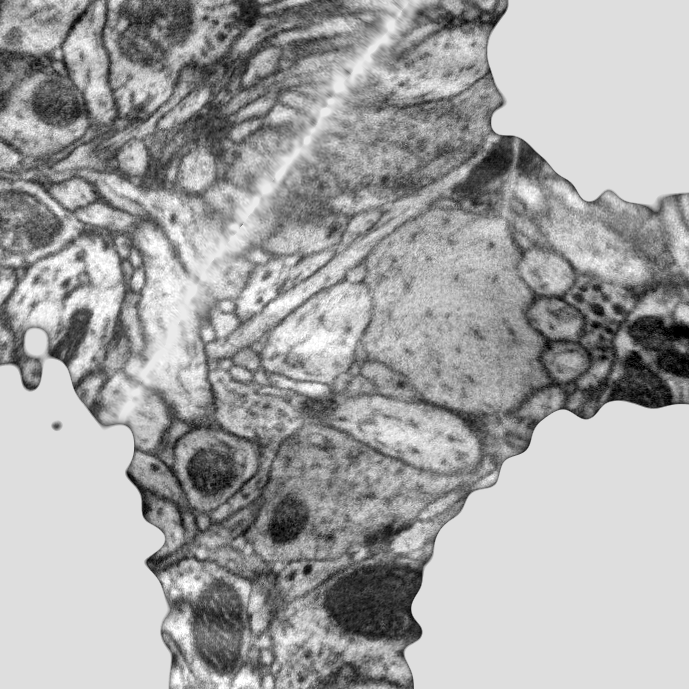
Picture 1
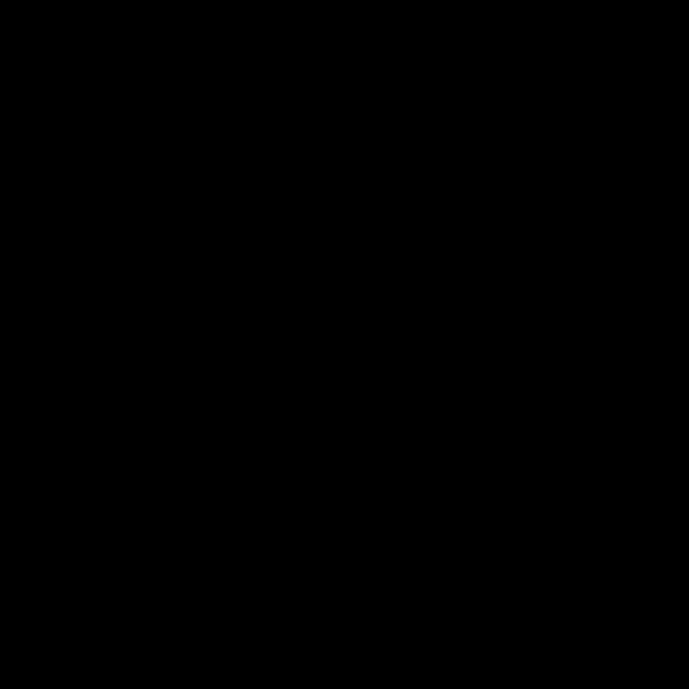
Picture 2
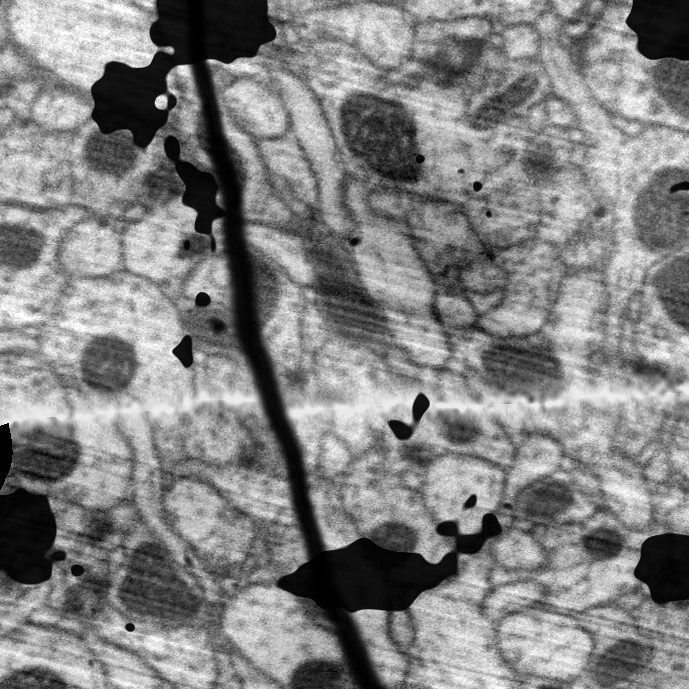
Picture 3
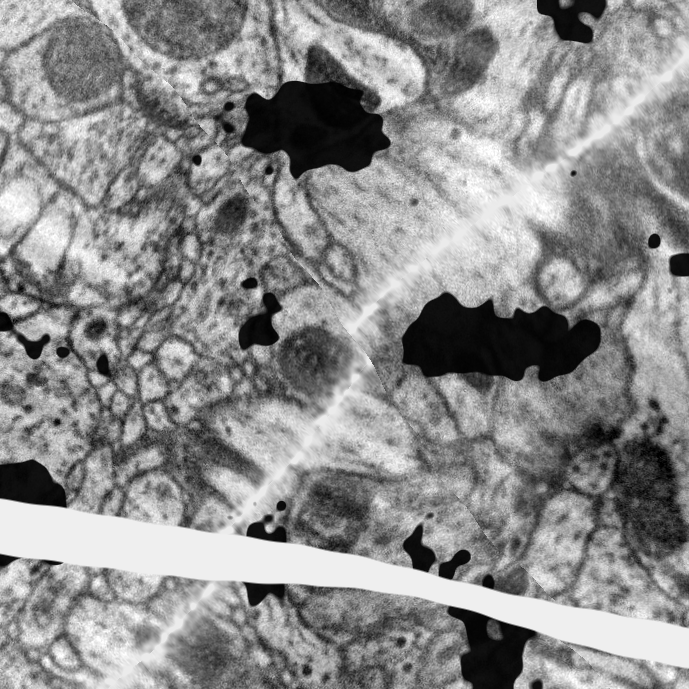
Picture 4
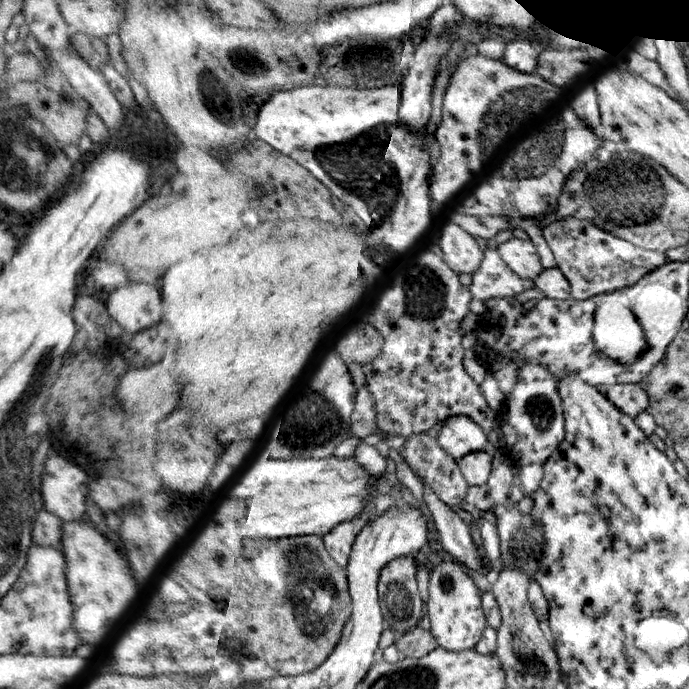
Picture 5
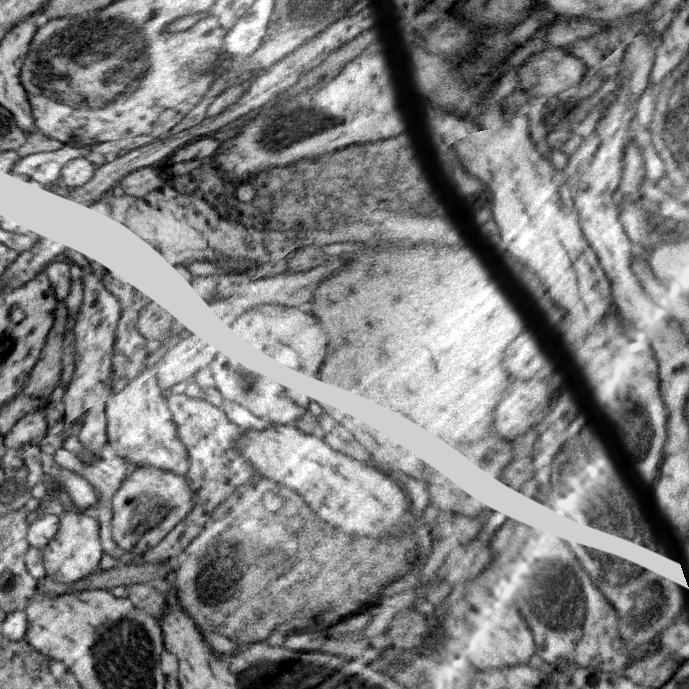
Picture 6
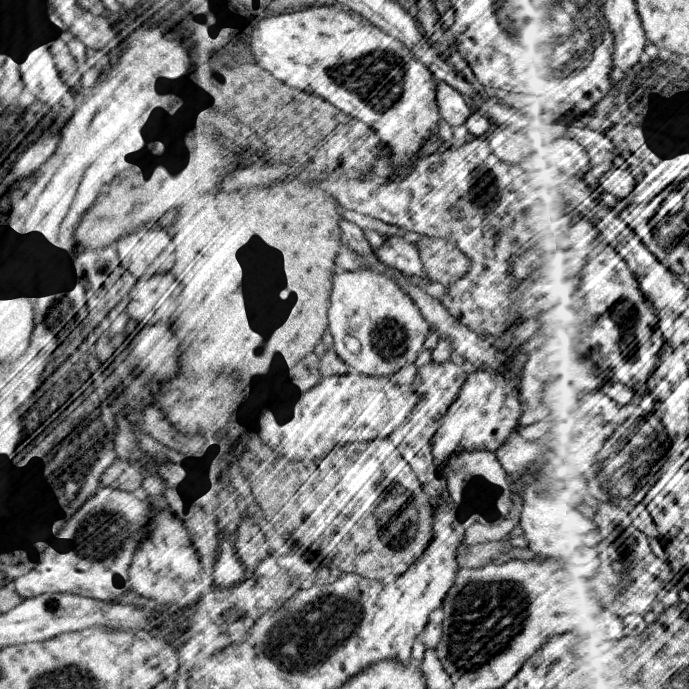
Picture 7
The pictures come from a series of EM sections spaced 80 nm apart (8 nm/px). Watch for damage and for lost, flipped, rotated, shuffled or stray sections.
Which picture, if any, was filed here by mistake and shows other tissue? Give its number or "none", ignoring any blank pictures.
3

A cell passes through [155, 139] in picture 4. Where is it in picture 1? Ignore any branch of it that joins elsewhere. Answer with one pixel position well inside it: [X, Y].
[131, 161]

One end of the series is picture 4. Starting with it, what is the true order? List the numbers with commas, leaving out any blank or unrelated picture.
4, 5, 7, 6, 1

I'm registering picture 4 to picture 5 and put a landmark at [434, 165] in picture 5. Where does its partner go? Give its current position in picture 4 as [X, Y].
[280, 42]

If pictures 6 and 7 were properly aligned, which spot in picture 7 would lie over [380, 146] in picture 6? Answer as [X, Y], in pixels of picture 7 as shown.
[292, 92]

